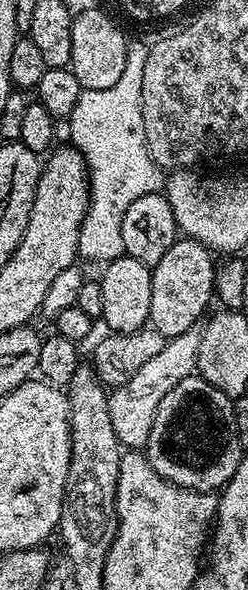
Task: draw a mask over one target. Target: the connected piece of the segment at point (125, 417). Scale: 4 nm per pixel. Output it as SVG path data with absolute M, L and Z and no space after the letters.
M197 328L187 330L178 336L168 337L163 350L159 350L159 354L155 354L155 358L151 358L151 362L146 362L140 370L135 370L135 374L131 374L131 378L126 384L112 389L109 397L111 426L115 426L115 434L126 449L144 449L151 434L155 410L159 410L159 402L163 402L166 394L180 380L196 373L200 341L201 333Z

